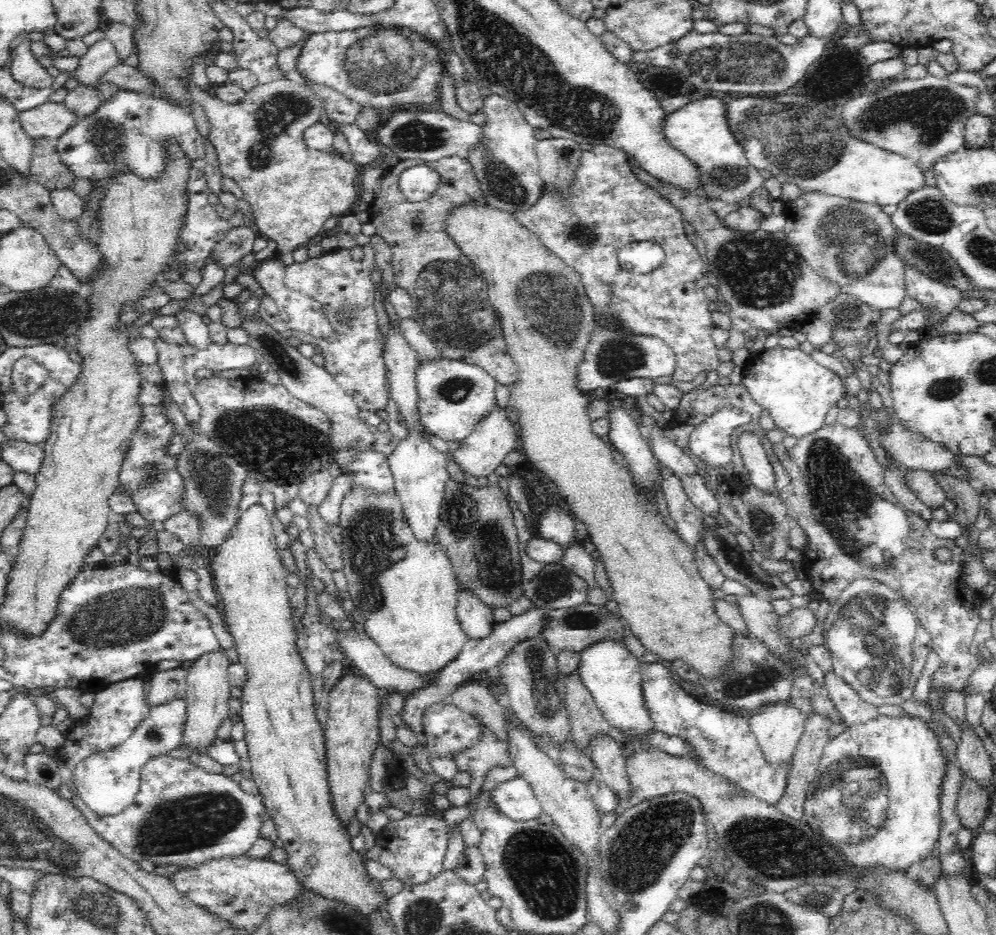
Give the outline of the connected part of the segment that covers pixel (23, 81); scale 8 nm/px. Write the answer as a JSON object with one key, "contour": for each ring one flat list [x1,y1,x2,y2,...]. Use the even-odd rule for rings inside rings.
{"contour":[[24,40,14,49,9,61,10,76,22,86,41,89,49,87,54,82,46,68,34,56,30,40]]}

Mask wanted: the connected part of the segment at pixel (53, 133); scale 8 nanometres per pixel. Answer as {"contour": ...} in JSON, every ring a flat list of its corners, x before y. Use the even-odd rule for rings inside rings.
{"contour":[[51,101,19,115,23,129,31,139,46,138,53,141,64,136,80,118,76,112,68,109,64,102]]}

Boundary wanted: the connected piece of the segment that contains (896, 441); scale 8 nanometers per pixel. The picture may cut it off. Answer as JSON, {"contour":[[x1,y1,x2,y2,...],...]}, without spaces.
{"contour":[[898,422,892,424,892,428,888,434,879,436,880,448,890,455,895,462,904,464,906,468,923,471,937,471,953,466,956,455,948,453,944,446,925,440,920,434,907,430,903,424]]}

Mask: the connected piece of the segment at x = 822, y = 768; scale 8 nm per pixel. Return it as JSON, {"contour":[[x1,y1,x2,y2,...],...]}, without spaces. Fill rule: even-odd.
{"contour":[[905,711,902,714,896,714,896,716,876,715,866,722,847,726,844,732,834,736,834,738,829,738,823,748,818,770,814,780,810,783,808,796,805,800,805,820,810,822,811,826,814,827,814,831,822,835,827,842,838,846,841,852,845,854,845,858,849,858,849,862,852,862,855,866,870,868,872,864,880,864,884,865,885,868,889,868,889,870,913,871,916,863,920,864,921,860,924,860,926,856,930,856,934,852,934,846,938,842,941,829,940,794,943,789,944,774,947,771,948,757,946,757,944,749,940,745,940,735,928,725,926,719,926,713,923,713,922,716,910,716]]}

